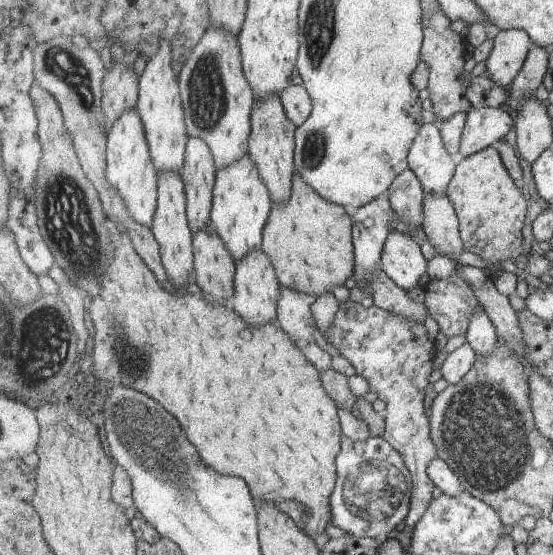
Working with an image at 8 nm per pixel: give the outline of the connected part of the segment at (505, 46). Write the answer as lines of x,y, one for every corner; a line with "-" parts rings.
521,29
496,31
494,37
493,49
486,60
487,72
497,84
509,88
521,72
534,42

